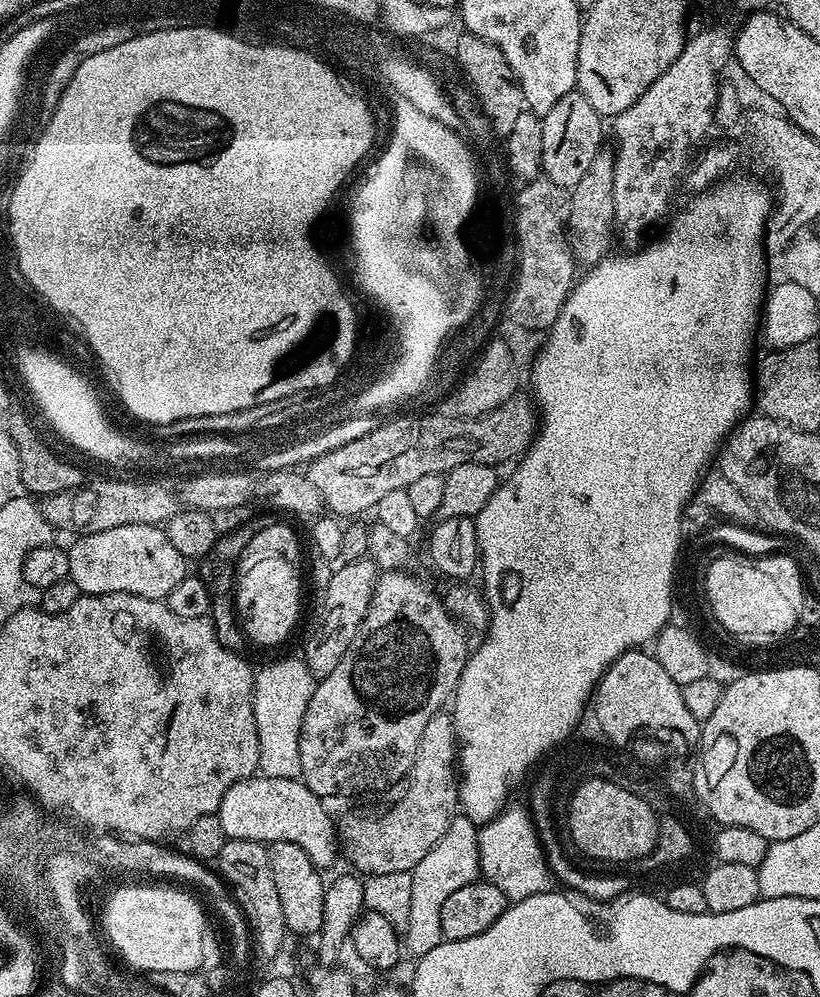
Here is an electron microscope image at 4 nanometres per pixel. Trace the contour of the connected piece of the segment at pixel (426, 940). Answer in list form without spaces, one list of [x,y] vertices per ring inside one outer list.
[[[463,814],[453,816],[446,833],[434,844],[429,851],[412,868],[410,874],[411,897],[408,922],[404,927],[402,942],[405,951],[413,957],[425,956],[434,947],[443,943],[441,934],[441,906],[446,898],[454,894],[459,887],[472,884],[480,876],[480,851],[477,848],[479,831],[475,823]]]

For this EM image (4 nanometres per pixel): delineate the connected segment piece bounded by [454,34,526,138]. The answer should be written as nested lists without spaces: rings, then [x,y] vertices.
[[[464,34],[456,41],[454,51],[456,60],[464,71],[464,79],[473,91],[476,92],[482,110],[486,118],[492,123],[494,131],[500,138],[508,137],[517,123],[518,114],[526,109],[524,95],[520,89],[520,81],[510,70],[510,62],[506,62],[506,54],[498,50],[490,42],[471,34]]]

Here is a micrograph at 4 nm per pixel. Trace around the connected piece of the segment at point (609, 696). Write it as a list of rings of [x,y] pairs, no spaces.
[[[648,650],[623,652],[605,670],[596,686],[594,715],[601,722],[606,740],[624,740],[624,736],[628,736],[628,732],[640,724],[672,724],[672,728],[684,728],[688,736],[700,736],[701,721],[696,720],[690,710],[686,710],[686,702],[682,702],[681,685],[676,684],[666,670],[662,670],[651,651],[644,651]]]

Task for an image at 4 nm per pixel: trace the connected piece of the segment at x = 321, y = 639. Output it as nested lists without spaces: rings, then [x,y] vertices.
[[[368,558],[343,563],[338,568],[340,569],[331,576],[314,608],[310,624],[312,630],[304,644],[302,659],[313,678],[323,678],[330,674],[330,670],[334,670],[334,666],[338,666],[338,662],[342,662],[342,655],[346,654],[354,635],[361,628],[361,622],[365,620],[378,579],[377,566]]]

